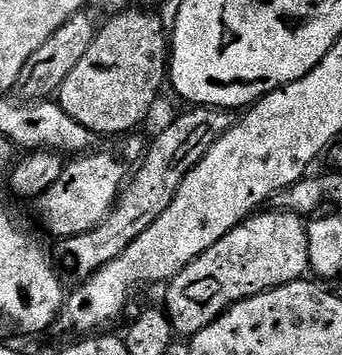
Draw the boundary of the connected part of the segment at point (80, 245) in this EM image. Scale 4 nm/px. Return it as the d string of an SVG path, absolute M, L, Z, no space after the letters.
M189 108L186 114L179 115L154 142L150 141L147 153L140 163L140 165L142 164L141 171L138 174L136 171L131 180L126 181L125 189L121 191L121 197L117 199L117 204L109 215L91 232L83 232L83 236L62 238L56 243L55 258L60 269L62 271L64 271L63 269L73 270L76 266L82 266L86 275L93 274L103 264L119 257L136 238L143 236L143 232L147 232L147 228L151 228L151 224L155 220L159 220L159 216L163 216L163 212L167 212L171 200L175 200L175 192L179 192L179 184L183 184L183 180L187 176L187 172L191 172L191 168L195 168L195 164L199 164L199 160L203 160L203 156L211 148L211 144L215 144L215 140L222 138L233 127L235 118L234 115L229 114L232 113L225 108Z

